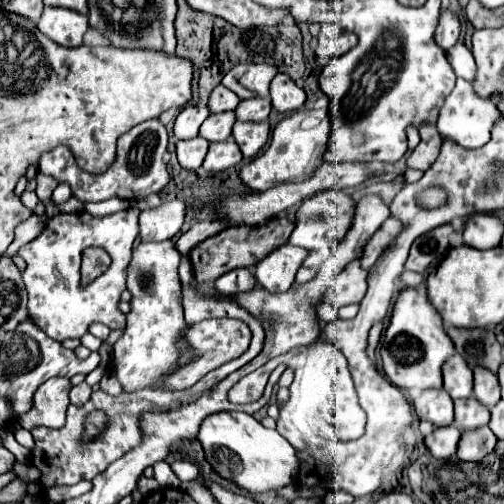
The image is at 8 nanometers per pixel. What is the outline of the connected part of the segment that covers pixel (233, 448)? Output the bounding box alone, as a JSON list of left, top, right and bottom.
[199,411,297,493]

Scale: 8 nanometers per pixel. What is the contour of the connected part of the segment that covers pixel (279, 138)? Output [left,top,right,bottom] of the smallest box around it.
[239,111,329,191]

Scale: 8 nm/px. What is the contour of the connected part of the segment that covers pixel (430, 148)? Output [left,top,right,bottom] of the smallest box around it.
[407,127,441,171]

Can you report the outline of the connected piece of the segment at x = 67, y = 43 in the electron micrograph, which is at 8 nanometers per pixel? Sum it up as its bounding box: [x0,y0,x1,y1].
[39,7,89,47]

